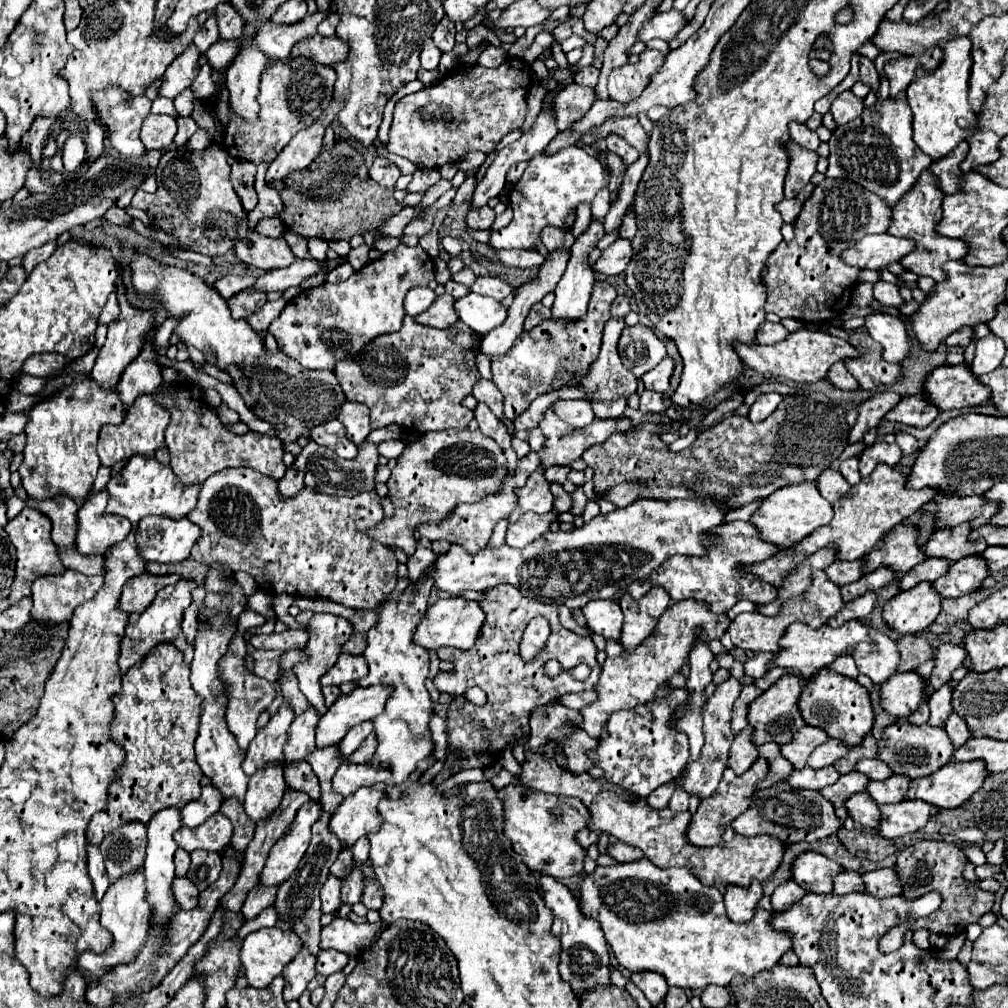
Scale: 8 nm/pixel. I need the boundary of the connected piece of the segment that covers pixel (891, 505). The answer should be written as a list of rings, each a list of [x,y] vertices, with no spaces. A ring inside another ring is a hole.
[[[884,464],[878,466],[874,470],[874,474],[870,474],[868,478],[862,478],[860,484],[852,486],[850,492],[844,494],[834,504],[834,518],[832,518],[830,526],[828,524],[822,526],[820,530],[812,532],[808,538],[798,542],[796,546],[792,546],[788,550],[780,550],[776,556],[768,558],[764,562],[758,562],[752,566],[742,566],[742,568],[760,576],[760,580],[764,580],[764,582],[778,586],[790,568],[800,566],[800,562],[804,562],[804,558],[808,558],[810,554],[818,552],[820,548],[824,548],[828,544],[834,544],[838,548],[838,560],[864,558],[868,550],[878,546],[880,538],[884,538],[884,534],[888,534],[888,530],[902,524],[908,516],[918,512],[926,502],[930,502],[940,492],[936,488],[908,490],[906,484],[908,484],[908,474],[904,474],[898,466],[884,466]]]

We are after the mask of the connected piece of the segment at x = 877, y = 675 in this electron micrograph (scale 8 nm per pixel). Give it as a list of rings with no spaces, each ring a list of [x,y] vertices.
[[[870,630],[876,644],[858,644],[852,652],[860,674],[866,674],[874,684],[884,684],[896,674],[900,664],[900,652],[894,640],[878,630]]]

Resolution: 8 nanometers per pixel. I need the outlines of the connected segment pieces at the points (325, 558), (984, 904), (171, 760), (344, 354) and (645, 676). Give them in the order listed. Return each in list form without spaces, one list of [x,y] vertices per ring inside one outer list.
[[[236,468],[236,470],[222,470],[220,474],[212,474],[212,478],[208,478],[204,484],[202,484],[202,490],[200,490],[200,496],[198,496],[198,504],[196,508],[186,516],[190,522],[194,522],[196,526],[200,526],[202,530],[202,536],[198,538],[198,542],[194,544],[192,548],[192,558],[196,562],[202,562],[202,564],[218,564],[218,566],[224,566],[224,568],[230,568],[232,572],[238,572],[238,570],[244,570],[248,572],[260,590],[268,592],[268,594],[280,594],[280,592],[286,592],[286,594],[292,594],[292,596],[324,596],[324,598],[330,598],[334,602],[340,602],[344,606],[350,606],[350,608],[374,608],[378,602],[382,602],[396,586],[396,580],[398,580],[398,574],[396,574],[396,566],[398,566],[398,560],[394,556],[394,550],[372,540],[368,530],[378,526],[382,520],[384,520],[384,510],[382,510],[382,504],[380,504],[380,498],[374,490],[370,492],[360,492],[352,498],[340,498],[340,496],[328,496],[328,494],[320,494],[316,490],[310,490],[310,488],[302,488],[294,498],[282,498],[276,490],[276,482],[256,470],[248,470],[248,468]]]
[[[918,840],[916,844],[908,846],[898,854],[896,862],[896,872],[902,878],[904,892],[902,896],[906,898],[918,898],[926,892],[938,890],[942,894],[942,904],[936,912],[932,912],[928,918],[918,918],[914,922],[906,922],[904,926],[908,930],[918,930],[918,928],[928,928],[934,934],[944,934],[944,936],[956,936],[966,930],[968,924],[978,922],[978,918],[986,912],[992,912],[996,904],[996,892],[986,892],[978,884],[968,882],[962,874],[966,868],[966,854],[962,844],[950,844],[944,840]]]
[[[160,644],[160,646],[156,646],[156,648],[146,656],[146,660],[144,660],[142,666],[134,666],[134,668],[130,668],[128,674],[122,676],[122,690],[120,690],[120,694],[114,696],[116,716],[114,716],[114,720],[112,720],[112,724],[110,724],[110,738],[126,750],[126,762],[124,762],[124,766],[120,768],[118,780],[110,786],[110,800],[108,800],[106,810],[100,812],[100,814],[96,814],[96,816],[90,820],[90,824],[88,824],[88,830],[86,830],[86,840],[88,840],[88,844],[100,846],[102,840],[104,840],[104,836],[106,836],[108,832],[116,830],[118,826],[128,824],[128,822],[142,822],[142,824],[148,824],[148,820],[150,820],[156,812],[160,812],[160,810],[164,810],[164,808],[182,808],[182,806],[186,806],[188,802],[192,802],[192,800],[196,800],[196,798],[200,796],[202,770],[200,770],[200,766],[198,766],[198,762],[196,762],[196,754],[194,754],[194,740],[196,740],[196,734],[198,734],[198,718],[200,718],[200,696],[192,690],[188,676],[190,676],[190,668],[182,662],[182,652],[180,652],[174,644]]]
[[[400,244],[380,260],[368,262],[344,282],[326,282],[304,290],[290,300],[270,324],[268,334],[278,340],[280,350],[308,370],[334,370],[336,362],[358,354],[372,338],[400,330],[404,318],[404,296],[410,288],[428,286],[434,280],[434,260],[420,248]]]
[[[688,598],[672,604],[661,616],[653,633],[630,656],[626,658],[622,656],[622,646],[616,640],[606,640],[606,662],[602,666],[602,674],[596,686],[600,700],[582,708],[584,730],[592,738],[598,738],[612,712],[630,710],[638,704],[646,704],[652,698],[656,698],[660,686],[666,684],[674,674],[678,674],[684,664],[688,664],[692,646],[698,640],[710,642],[722,638],[728,624],[730,620],[726,612],[714,614],[712,610],[708,610],[704,602],[696,602],[694,598]]]

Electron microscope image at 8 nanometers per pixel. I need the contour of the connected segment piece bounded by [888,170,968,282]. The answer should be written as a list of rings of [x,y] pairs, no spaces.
[[[926,170],[926,174],[920,176],[920,180],[916,182],[916,186],[904,194],[904,198],[900,198],[900,202],[896,204],[896,208],[892,208],[892,226],[890,226],[890,234],[894,236],[906,236],[906,238],[912,238],[916,240],[916,250],[908,256],[904,256],[900,260],[900,264],[918,274],[918,276],[930,276],[934,278],[936,282],[944,282],[946,278],[946,272],[944,272],[944,264],[948,260],[958,260],[958,258],[964,258],[964,254],[968,252],[968,244],[964,240],[958,240],[958,238],[948,238],[948,236],[942,236],[936,232],[936,226],[942,218],[942,212],[940,212],[940,206],[942,206],[942,198],[944,198],[944,192],[938,188],[938,178]]]

